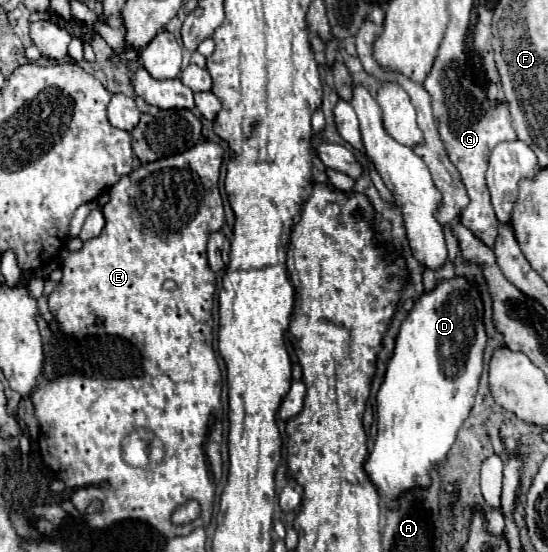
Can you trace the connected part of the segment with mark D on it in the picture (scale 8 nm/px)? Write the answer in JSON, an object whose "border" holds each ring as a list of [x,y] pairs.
{"border":[[[464,275],[438,281],[432,291],[420,295],[420,299],[414,303],[412,311],[404,319],[376,397],[378,435],[374,449],[366,461],[366,473],[378,487],[382,501],[388,507],[394,505],[394,499],[404,489],[416,485],[426,487],[430,483],[430,469],[446,459],[446,453],[452,447],[462,421],[468,417],[474,405],[474,395],[482,375],[484,347],[484,303],[476,283]]]}

